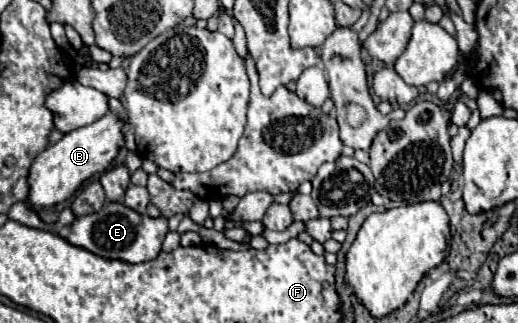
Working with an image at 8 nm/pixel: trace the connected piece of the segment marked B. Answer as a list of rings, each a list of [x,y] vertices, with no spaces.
[[[106,113],[102,119],[86,127],[66,133],[58,143],[42,151],[30,167],[30,175],[28,175],[30,195],[26,201],[34,209],[42,209],[42,207],[52,207],[56,203],[70,199],[86,179],[90,179],[96,173],[106,171],[110,163],[116,159],[120,151],[118,147],[124,147],[122,127],[124,127],[124,121],[118,115]]]

